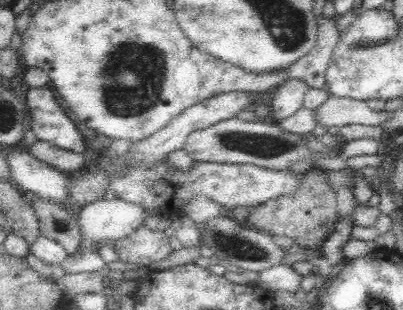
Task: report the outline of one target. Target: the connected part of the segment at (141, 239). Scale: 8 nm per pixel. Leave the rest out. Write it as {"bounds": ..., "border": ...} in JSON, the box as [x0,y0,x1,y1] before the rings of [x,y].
{"bounds":[114,226,174,267],"border":[[[142,226],[130,237],[117,239],[114,249],[118,253],[119,266],[148,267],[154,261],[166,259],[174,251],[169,238],[169,233]]]}

